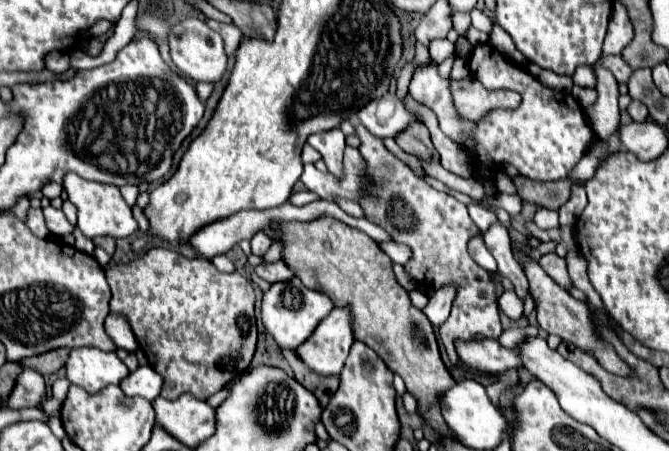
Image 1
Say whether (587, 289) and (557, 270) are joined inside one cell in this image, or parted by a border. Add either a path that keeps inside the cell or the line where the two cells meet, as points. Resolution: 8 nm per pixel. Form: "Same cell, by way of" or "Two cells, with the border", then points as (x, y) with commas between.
Two cells, with the border (564, 258), (572, 282), (572, 286)

